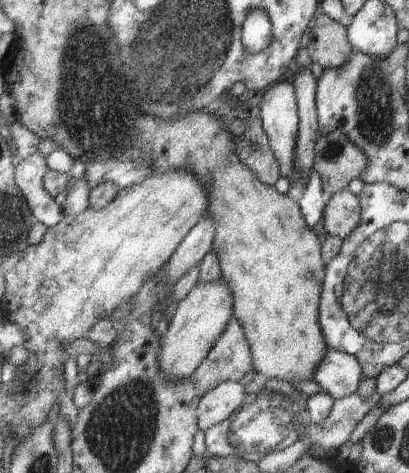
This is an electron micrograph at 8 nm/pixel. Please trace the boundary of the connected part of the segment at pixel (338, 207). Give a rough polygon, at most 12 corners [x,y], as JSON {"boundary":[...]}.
{"boundary":[[332,194],[322,210],[326,235],[345,239],[358,224],[358,197]]}

